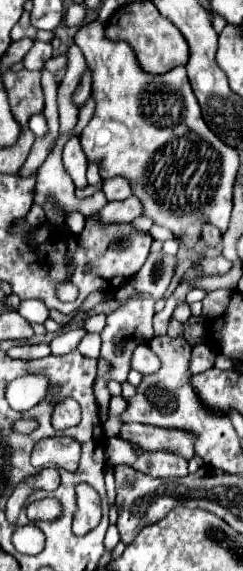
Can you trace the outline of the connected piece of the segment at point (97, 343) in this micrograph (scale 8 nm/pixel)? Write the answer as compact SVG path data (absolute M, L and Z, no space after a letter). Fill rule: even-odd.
M87 332L79 344L81 354L89 358L99 358L99 348L101 348L101 336L97 332Z

